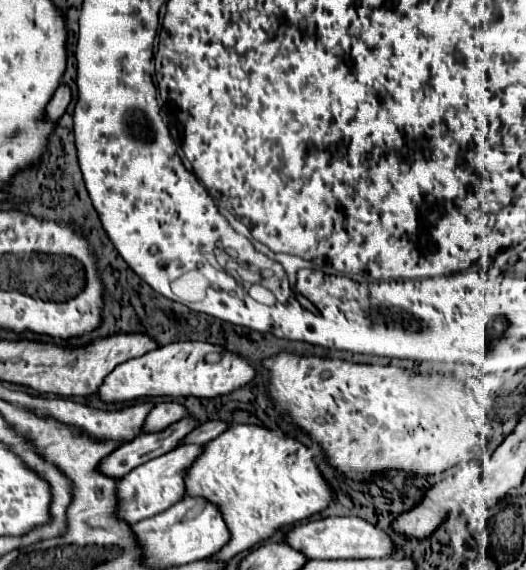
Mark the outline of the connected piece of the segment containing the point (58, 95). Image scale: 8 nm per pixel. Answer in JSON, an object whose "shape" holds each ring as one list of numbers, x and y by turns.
{"shape":[[60,85,60,87,54,91,54,95,52,95,52,99,48,101,48,105,46,105,44,119,46,119,46,121,58,121,58,119,64,115,70,99,72,99,72,97,70,97,68,85]]}

